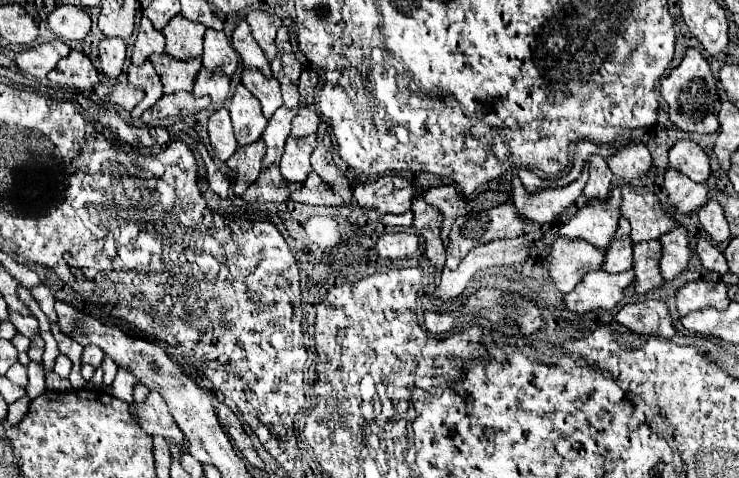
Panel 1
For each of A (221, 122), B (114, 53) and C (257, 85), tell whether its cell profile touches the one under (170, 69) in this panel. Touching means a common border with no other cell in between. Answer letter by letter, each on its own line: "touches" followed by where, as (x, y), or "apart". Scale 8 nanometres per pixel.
A: apart
B: apart
C: apart

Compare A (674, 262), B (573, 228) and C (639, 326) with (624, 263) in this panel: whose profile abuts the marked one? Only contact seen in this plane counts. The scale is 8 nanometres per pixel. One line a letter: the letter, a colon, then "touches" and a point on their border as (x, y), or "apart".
A: apart
B: touches (615, 233)
C: apart

